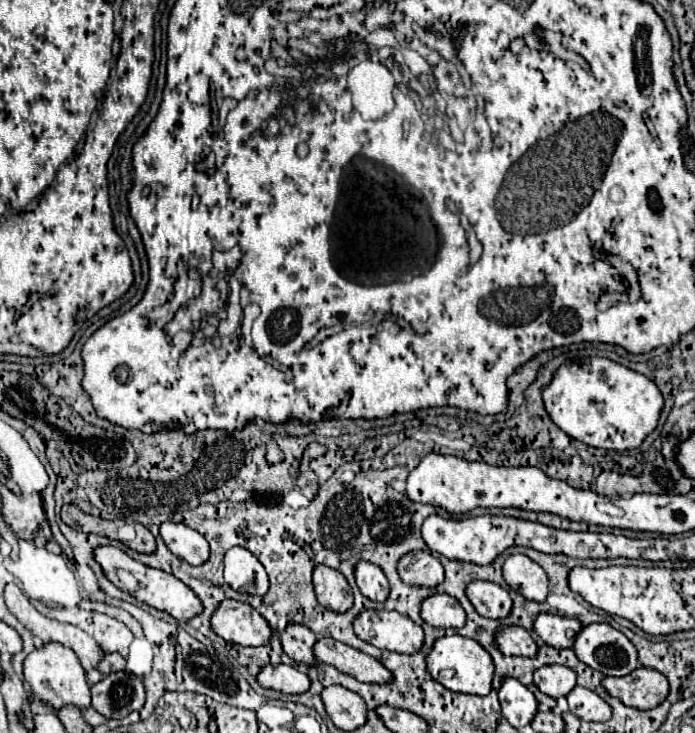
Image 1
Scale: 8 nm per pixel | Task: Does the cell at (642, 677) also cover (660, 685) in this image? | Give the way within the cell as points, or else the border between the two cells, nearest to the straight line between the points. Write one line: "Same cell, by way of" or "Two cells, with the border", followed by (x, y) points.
Same cell, by way of (651, 684)

